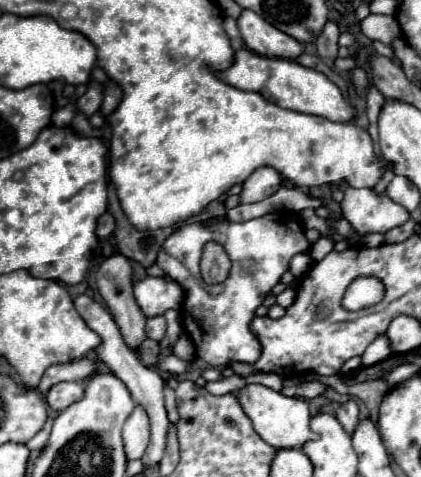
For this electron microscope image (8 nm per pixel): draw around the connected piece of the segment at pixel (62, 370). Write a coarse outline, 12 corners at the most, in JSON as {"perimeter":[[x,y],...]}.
{"perimeter":[[77,359],[53,365],[37,391],[45,395],[61,381],[83,381],[95,375],[99,361]]}

